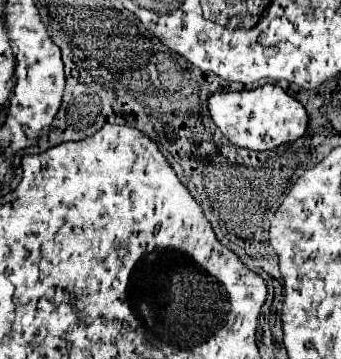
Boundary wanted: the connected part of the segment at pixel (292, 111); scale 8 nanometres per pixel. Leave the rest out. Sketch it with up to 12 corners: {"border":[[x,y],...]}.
{"border":[[280,86],[212,94],[234,146],[256,152],[308,132],[306,108]]}

